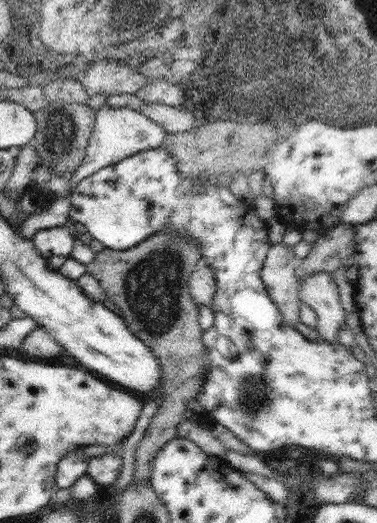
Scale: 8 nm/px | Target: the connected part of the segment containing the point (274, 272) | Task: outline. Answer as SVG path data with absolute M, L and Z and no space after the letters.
M270 245L260 279L272 303L278 307L286 327L298 329L300 323L300 297L298 297L298 259L284 245Z

